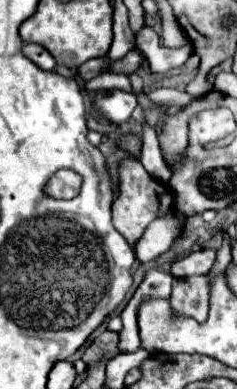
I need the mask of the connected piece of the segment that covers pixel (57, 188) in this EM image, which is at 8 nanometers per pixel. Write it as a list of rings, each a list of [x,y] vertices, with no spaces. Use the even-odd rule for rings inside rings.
[[[57,171],[47,183],[47,193],[55,199],[73,199],[79,193],[79,175],[73,171]]]

